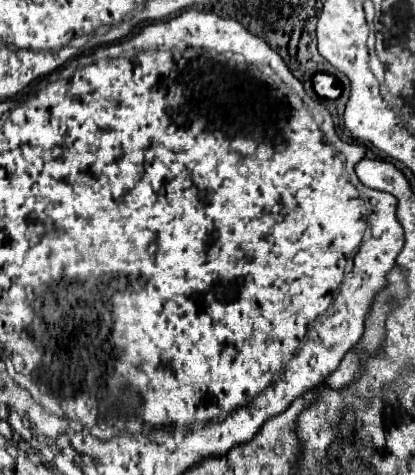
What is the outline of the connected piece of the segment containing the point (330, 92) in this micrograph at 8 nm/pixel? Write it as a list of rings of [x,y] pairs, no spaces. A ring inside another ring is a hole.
[[[316,74],[314,78],[312,78],[312,84],[314,84],[314,90],[316,90],[316,94],[320,96],[320,98],[326,98],[326,100],[336,100],[338,96],[340,96],[340,86],[338,86],[338,82],[336,82],[336,78],[334,76],[330,76],[330,74]]]

